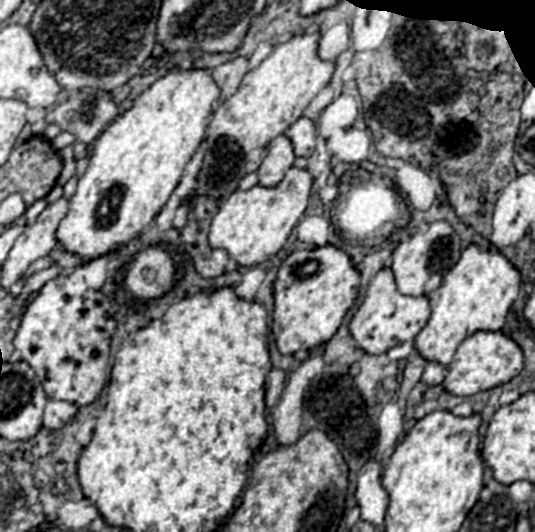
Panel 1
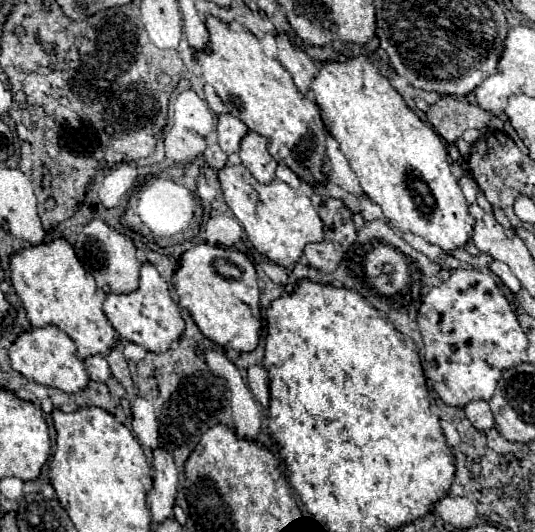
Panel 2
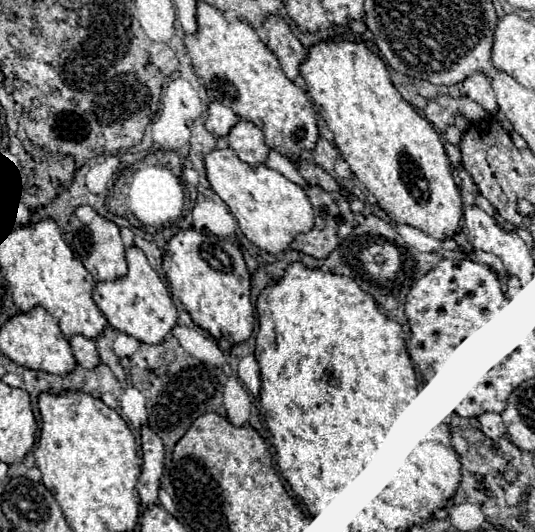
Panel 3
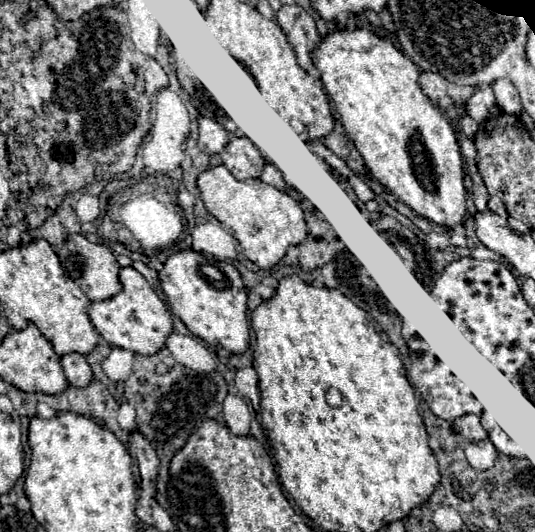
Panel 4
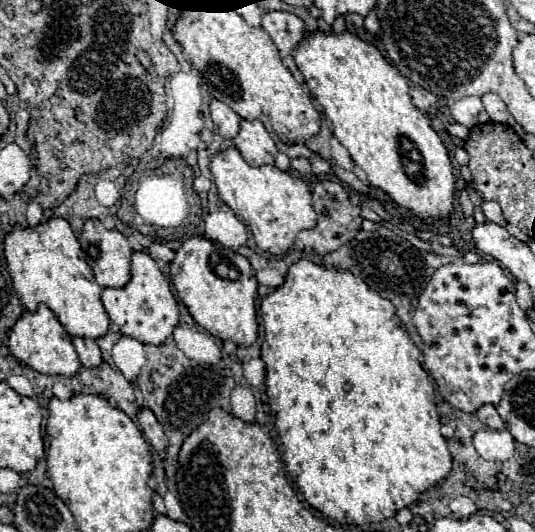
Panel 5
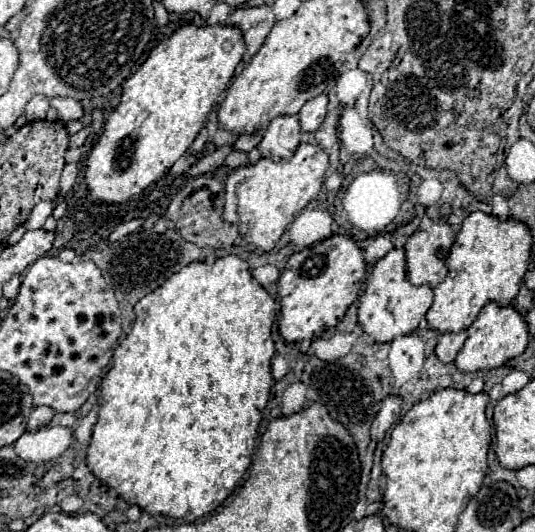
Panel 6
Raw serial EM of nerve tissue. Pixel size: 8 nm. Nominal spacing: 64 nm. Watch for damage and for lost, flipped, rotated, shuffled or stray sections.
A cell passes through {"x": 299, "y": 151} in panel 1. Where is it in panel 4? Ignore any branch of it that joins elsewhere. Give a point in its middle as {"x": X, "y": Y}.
{"x": 214, "y": 138}

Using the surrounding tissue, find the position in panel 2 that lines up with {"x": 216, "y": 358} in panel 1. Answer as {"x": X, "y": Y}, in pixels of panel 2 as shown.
{"x": 318, "y": 358}

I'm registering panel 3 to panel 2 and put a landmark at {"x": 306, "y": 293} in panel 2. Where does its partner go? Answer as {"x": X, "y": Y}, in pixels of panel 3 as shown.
{"x": 296, "y": 283}

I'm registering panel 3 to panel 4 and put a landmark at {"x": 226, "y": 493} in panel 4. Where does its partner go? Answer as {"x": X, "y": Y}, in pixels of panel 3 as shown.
{"x": 223, "y": 476}

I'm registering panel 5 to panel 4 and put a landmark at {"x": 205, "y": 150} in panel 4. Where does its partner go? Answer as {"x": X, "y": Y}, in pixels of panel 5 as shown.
{"x": 221, "y": 138}

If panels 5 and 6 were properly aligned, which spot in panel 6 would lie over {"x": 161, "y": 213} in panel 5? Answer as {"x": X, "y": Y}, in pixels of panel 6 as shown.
{"x": 373, "y": 213}

